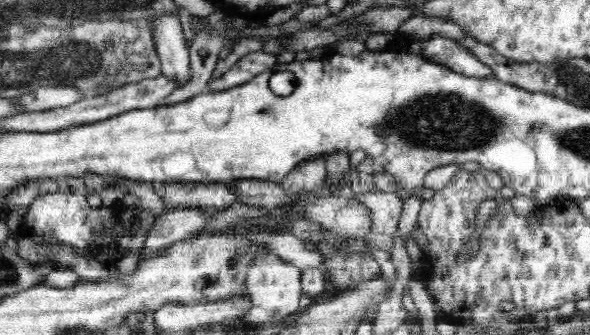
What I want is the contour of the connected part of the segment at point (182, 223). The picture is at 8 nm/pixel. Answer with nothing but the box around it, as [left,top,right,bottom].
[140,208,211,260]

